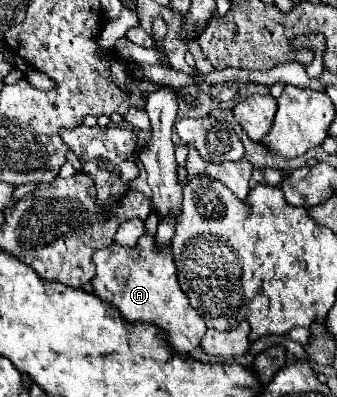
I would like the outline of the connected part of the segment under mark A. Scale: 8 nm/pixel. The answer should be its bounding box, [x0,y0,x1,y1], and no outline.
[93,234,207,354]

